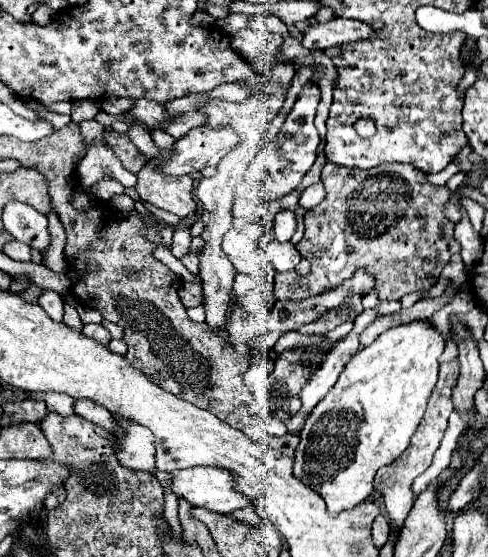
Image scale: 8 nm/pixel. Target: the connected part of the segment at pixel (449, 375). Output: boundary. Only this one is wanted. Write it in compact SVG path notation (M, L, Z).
M453 360L453 362L447 362L441 366L441 372L439 372L439 380L433 388L433 394L429 398L429 404L427 404L427 412L425 412L425 418L421 420L417 432L413 434L411 438L411 444L409 448L399 456L395 458L391 464L383 466L377 470L377 476L375 476L375 490L381 492L383 496L383 504L385 504L385 510L387 510L387 516L389 516L389 522L393 528L401 530L403 526L403 520L407 518L409 510L413 508L413 494L411 494L411 484L413 480L425 472L429 466L431 466L431 458L435 454L435 450L439 448L441 444L441 438L443 438L443 432L447 428L447 420L449 420L449 414L453 412L453 388L459 380L459 362Z

